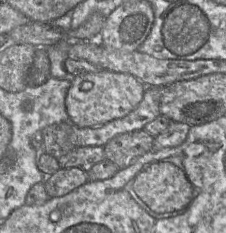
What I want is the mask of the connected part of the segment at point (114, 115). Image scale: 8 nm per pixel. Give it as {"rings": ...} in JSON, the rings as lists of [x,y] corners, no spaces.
{"rings":[[[100,69],[95,73],[71,76],[65,106],[69,121],[78,127],[92,127],[124,117],[142,100],[146,86],[128,73]]]}

